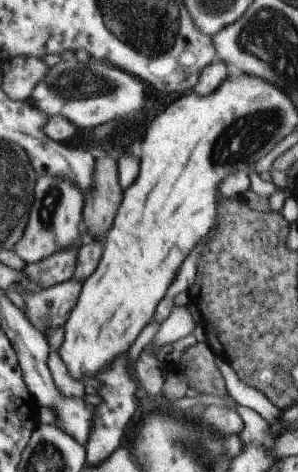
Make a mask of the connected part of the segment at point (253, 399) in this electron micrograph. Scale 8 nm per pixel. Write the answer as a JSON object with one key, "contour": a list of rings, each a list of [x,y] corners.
{"contour":[[[216,356],[214,359],[216,367],[224,377],[224,383],[228,394],[241,406],[250,408],[258,412],[266,421],[274,424],[280,420],[282,411],[266,398],[265,394],[260,394],[260,390],[256,390],[253,386],[244,386],[239,378],[236,378],[236,373],[232,370],[230,364]]]}

